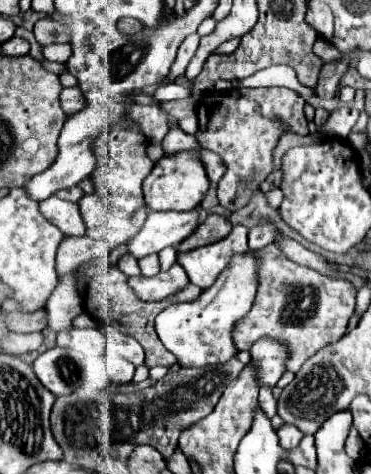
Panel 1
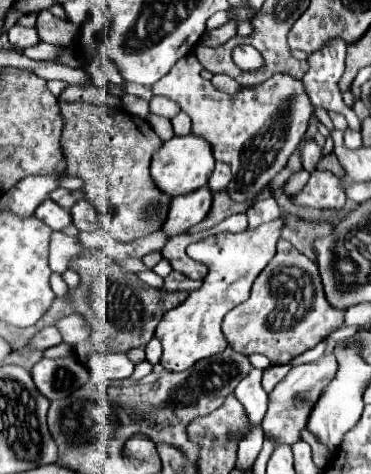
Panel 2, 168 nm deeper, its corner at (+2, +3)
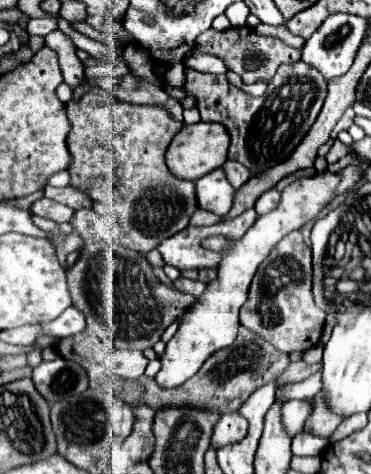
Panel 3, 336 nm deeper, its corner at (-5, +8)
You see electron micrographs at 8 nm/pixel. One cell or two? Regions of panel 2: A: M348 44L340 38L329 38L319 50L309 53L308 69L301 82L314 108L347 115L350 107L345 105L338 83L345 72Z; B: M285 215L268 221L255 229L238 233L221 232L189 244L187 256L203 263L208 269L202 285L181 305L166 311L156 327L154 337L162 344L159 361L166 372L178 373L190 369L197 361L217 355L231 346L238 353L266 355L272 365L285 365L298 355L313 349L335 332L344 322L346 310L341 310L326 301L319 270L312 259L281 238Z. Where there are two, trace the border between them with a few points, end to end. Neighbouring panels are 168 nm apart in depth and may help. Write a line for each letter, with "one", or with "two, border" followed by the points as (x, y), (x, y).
A: one
B: two, border (280, 238), (273, 256), (252, 283), (249, 295), (221, 322), (221, 331), (228, 345)

